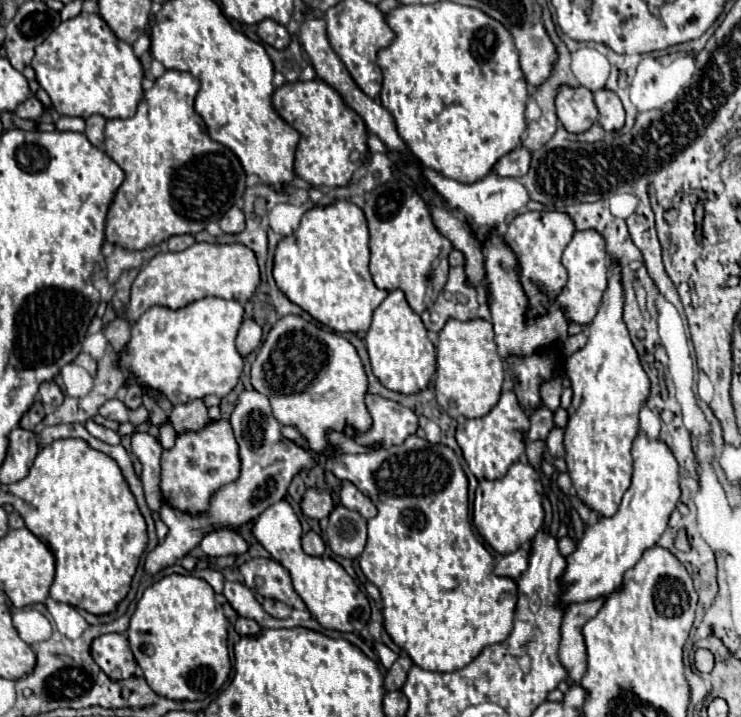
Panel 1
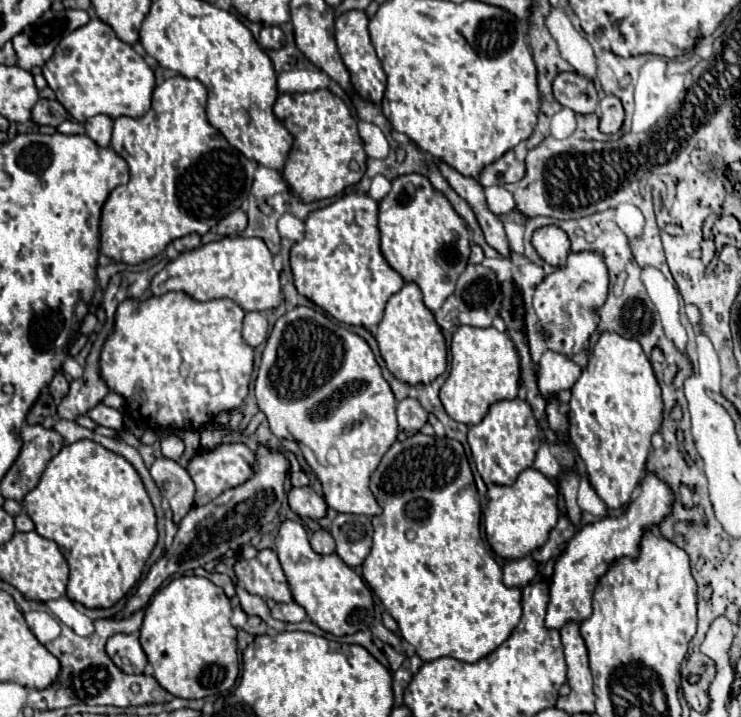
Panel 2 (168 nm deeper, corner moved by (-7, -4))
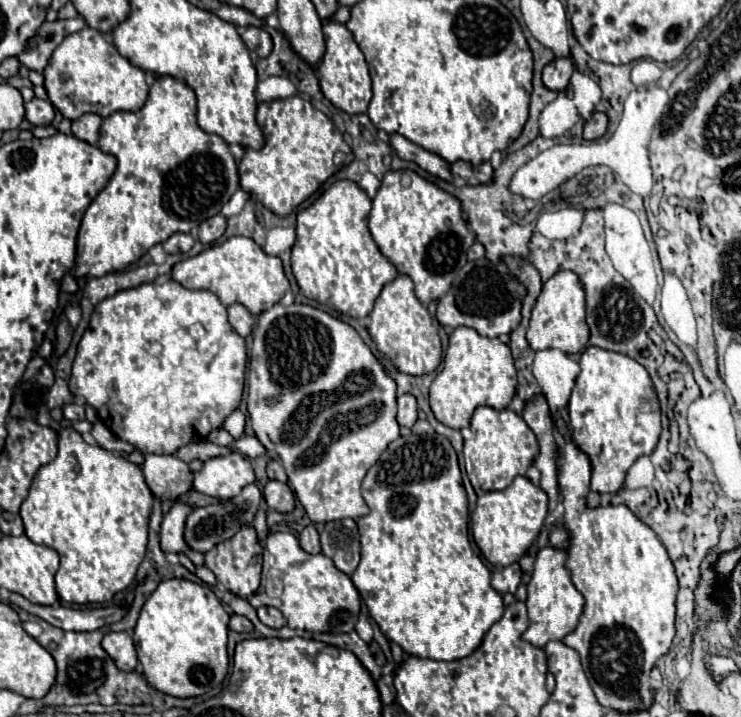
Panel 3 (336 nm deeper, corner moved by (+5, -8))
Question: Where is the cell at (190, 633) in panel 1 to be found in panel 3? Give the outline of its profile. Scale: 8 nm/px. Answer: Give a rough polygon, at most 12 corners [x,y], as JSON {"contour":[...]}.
{"contour":[[182,578],[134,628],[146,680],[176,698],[228,674],[228,612]]}

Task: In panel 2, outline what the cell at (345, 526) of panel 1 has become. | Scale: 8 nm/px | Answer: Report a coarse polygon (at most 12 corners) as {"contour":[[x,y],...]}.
{"contour":[[338,514],[336,554],[360,566],[372,546],[368,516]]}

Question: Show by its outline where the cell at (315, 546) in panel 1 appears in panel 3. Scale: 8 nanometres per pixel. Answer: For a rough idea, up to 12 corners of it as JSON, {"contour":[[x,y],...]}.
{"contour":[[310,524],[300,532],[300,546],[320,554],[320,538]]}

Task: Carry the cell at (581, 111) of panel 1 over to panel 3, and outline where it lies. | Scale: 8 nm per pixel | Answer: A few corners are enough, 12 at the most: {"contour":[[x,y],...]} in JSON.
{"contour":[[556,56],[544,66],[550,90],[566,90],[574,70],[570,56]]}

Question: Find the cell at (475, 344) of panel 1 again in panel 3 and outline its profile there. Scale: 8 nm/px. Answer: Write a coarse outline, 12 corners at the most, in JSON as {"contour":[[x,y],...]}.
{"contour":[[460,326],[430,386],[450,428],[516,394],[510,348]]}

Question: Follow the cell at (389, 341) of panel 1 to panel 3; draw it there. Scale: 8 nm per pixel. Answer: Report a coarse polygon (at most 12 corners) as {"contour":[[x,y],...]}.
{"contour":[[412,280],[382,288],[368,330],[404,374],[430,374],[440,334]]}

